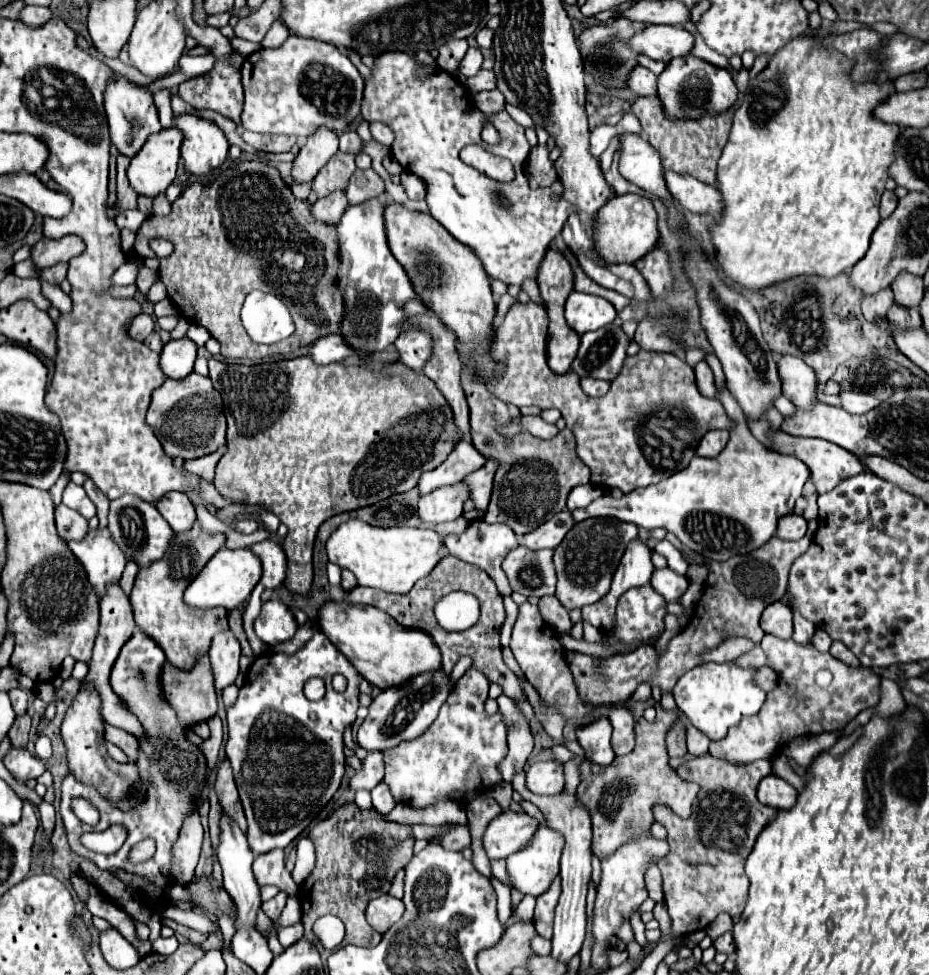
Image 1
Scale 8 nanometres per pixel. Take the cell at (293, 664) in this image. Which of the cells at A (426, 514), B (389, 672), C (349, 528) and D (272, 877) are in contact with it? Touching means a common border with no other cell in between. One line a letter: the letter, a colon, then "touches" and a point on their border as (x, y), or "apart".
A: apart
B: touches (342, 653)
C: apart
D: touches (269, 850)

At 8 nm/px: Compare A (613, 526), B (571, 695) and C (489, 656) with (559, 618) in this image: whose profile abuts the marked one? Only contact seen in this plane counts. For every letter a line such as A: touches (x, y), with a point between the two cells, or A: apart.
A: touches (561, 602)
B: touches (546, 621)
C: apart

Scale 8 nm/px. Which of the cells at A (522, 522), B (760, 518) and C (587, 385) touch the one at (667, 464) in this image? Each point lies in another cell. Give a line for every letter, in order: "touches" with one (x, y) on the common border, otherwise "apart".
A: touches (576, 453)
B: touches (662, 478)
C: touches (592, 396)

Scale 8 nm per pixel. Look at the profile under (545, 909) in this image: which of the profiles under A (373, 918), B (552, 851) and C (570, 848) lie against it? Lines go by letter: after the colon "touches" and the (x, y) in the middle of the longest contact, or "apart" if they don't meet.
A: apart
B: touches (548, 887)
C: touches (556, 905)

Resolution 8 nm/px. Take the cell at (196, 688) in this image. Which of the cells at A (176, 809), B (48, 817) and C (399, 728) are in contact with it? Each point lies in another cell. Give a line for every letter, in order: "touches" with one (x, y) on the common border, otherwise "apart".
A: touches (169, 702)
B: apart
C: apart

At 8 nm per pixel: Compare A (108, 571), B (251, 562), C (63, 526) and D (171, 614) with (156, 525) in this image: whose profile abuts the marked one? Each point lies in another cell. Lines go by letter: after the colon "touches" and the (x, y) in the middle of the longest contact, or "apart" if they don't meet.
A: touches (117, 543)
B: apart
C: apart
D: touches (162, 555)

